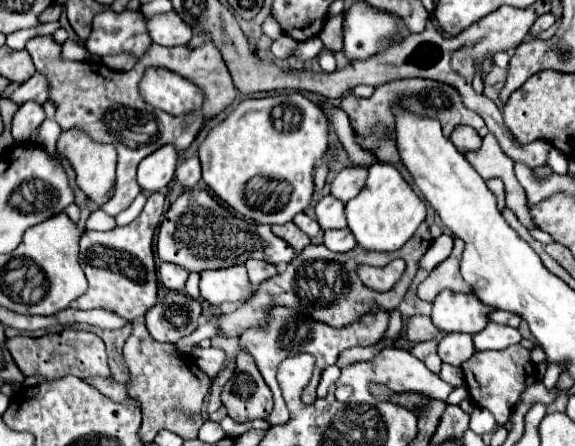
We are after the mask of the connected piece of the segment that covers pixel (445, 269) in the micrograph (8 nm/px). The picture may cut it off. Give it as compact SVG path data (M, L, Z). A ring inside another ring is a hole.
M455 238L455 246L451 256L441 262L429 276L427 280L419 286L417 294L421 300L433 302L435 296L441 290L453 290L453 292L471 292L471 286L461 278L459 272L459 262L461 262L461 254L463 254L463 242L459 238Z

